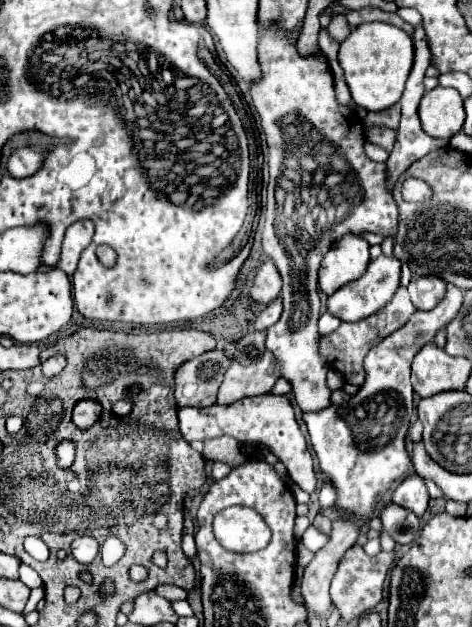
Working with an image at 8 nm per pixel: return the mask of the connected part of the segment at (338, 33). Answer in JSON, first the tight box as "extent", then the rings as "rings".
{"extent":[326,17,350,43],"rings":[[[336,17],[336,19],[332,19],[332,23],[326,27],[326,29],[328,29],[328,35],[330,35],[336,43],[342,43],[342,41],[348,37],[348,33],[350,33],[344,23],[346,23],[344,17]]]}

